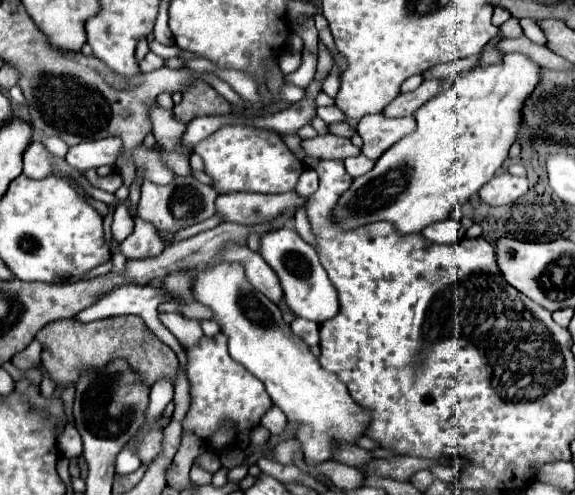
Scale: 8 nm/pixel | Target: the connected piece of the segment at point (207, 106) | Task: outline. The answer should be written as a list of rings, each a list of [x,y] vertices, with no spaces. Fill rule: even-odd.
[[[196,82],[188,90],[182,92],[182,102],[172,108],[174,118],[188,124],[198,116],[214,116],[214,114],[228,114],[230,104],[210,86]]]

